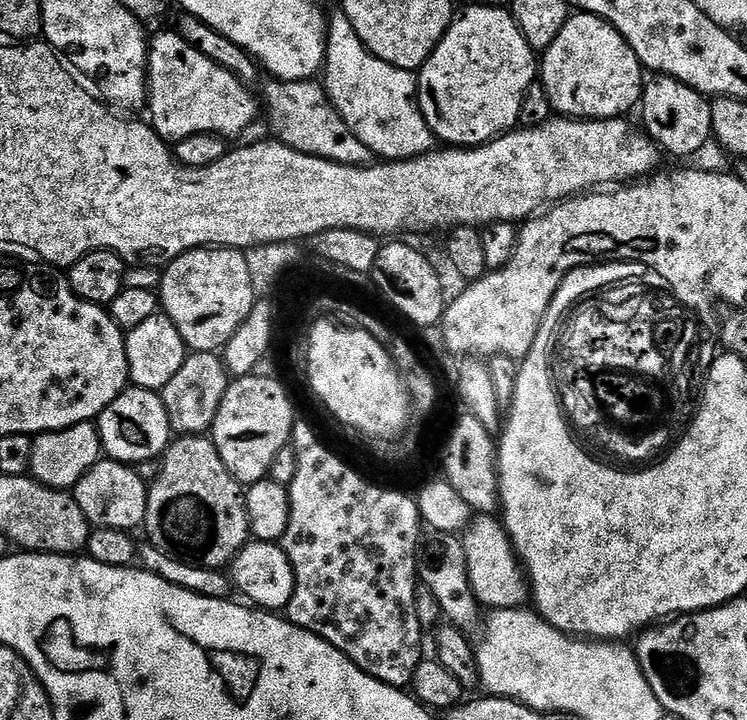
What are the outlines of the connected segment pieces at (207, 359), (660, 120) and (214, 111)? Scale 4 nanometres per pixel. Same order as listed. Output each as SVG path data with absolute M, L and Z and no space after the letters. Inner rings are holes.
M192 352L189 354L182 362L182 370L178 370L178 374L174 374L174 378L170 378L170 382L166 382L166 386L162 389L166 414L169 422L172 423L173 433L180 436L203 436L211 433L212 423L218 414L218 406L222 406L222 398L226 394L229 383L229 372L217 353Z
M656 74L648 79L643 81L638 105L639 111L644 111L643 127L647 135L672 156L692 156L702 151L704 143L713 139L712 105L704 93L695 92L673 76Z
M175 30L151 37L146 108L152 111L150 123L162 139L178 142L203 132L221 138L242 135L256 120L256 100L252 91L235 72L206 58L206 54L192 48Z

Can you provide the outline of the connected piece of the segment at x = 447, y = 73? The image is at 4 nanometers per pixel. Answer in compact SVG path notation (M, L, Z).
M476 4L453 19L428 61L418 69L416 99L437 141L444 140L440 142L448 146L479 146L513 131L520 124L522 98L526 98L526 90L537 80L537 53L532 51L530 42L526 42L511 11L507 7Z

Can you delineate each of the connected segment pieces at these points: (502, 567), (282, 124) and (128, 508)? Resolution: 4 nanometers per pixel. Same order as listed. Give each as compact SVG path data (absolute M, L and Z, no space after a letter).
M480 514L469 523L462 536L466 566L477 604L488 610L519 608L530 600L530 584L522 561L512 546L512 537L495 515Z
M315 79L272 83L268 88L268 108L272 111L272 124L280 143L296 152L320 156L336 164L367 166L373 163L374 153L346 126L327 91Z
M101 458L78 481L74 495L89 525L96 528L139 529L146 518L149 485L139 477L135 467L121 464L119 460Z

